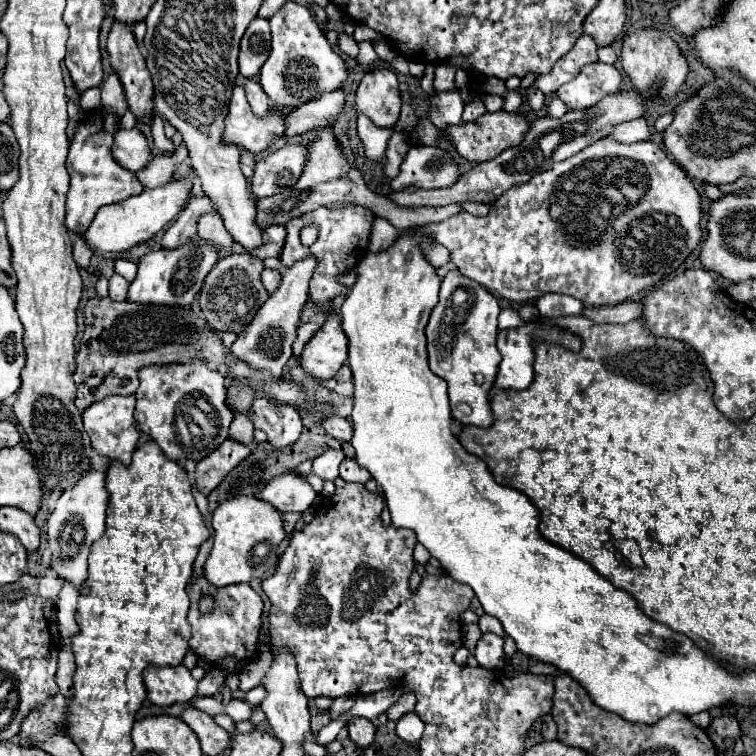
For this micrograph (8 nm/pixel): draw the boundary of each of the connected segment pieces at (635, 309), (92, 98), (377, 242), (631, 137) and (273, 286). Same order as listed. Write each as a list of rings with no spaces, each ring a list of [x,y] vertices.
[[[623,302],[619,306],[605,306],[605,308],[585,308],[583,316],[597,322],[597,324],[627,324],[635,320],[641,312],[641,302]]]
[[[87,88],[81,98],[79,98],[79,106],[83,110],[93,110],[93,108],[99,108],[101,104],[101,90],[99,88]]]
[[[377,218],[373,224],[373,232],[371,232],[371,244],[369,250],[371,252],[381,252],[387,250],[393,240],[399,236],[399,230],[395,230],[385,218]]]
[[[635,118],[635,120],[629,120],[629,122],[621,122],[621,124],[617,124],[617,128],[613,128],[613,132],[609,136],[615,138],[617,142],[625,142],[625,144],[649,140],[647,120]]]
[[[265,268],[263,274],[261,274],[261,280],[263,280],[267,292],[271,294],[271,292],[277,290],[277,286],[279,286],[279,282],[281,282],[281,274],[279,274],[277,270],[267,270],[267,268]]]

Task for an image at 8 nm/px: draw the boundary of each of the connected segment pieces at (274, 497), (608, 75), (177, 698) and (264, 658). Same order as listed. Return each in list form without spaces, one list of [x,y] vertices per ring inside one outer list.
[[[297,472],[277,476],[259,494],[261,500],[267,500],[279,512],[305,512],[313,504],[315,496],[317,494],[313,486],[307,482],[305,476]]]
[[[593,62],[581,68],[579,76],[569,84],[563,84],[555,94],[561,98],[569,110],[585,110],[599,104],[605,96],[617,94],[621,90],[621,72],[603,62]]]
[[[147,666],[143,672],[147,700],[155,706],[171,706],[187,702],[197,694],[197,680],[191,676],[189,668],[177,666]]]
[[[271,651],[259,653],[257,663],[251,663],[245,665],[238,674],[239,677],[239,690],[242,692],[248,692],[255,686],[260,685],[262,678],[270,668],[273,656]]]

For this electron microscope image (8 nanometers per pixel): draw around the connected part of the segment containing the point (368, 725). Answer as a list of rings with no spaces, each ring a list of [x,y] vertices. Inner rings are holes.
[[[351,718],[347,730],[349,730],[349,738],[361,748],[367,748],[373,742],[373,736],[377,732],[375,724],[367,718]]]

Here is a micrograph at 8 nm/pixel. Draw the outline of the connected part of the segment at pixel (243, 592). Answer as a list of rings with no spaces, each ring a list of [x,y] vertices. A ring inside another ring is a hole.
[[[203,576],[195,578],[189,584],[187,592],[191,600],[191,608],[187,616],[187,622],[191,624],[191,640],[189,640],[191,652],[207,658],[211,664],[221,662],[223,658],[235,658],[239,664],[253,662],[259,652],[259,630],[261,630],[261,612],[263,612],[261,596],[248,583],[216,588]],[[201,594],[210,595],[215,600],[213,612],[207,616],[201,614],[197,608]]]

